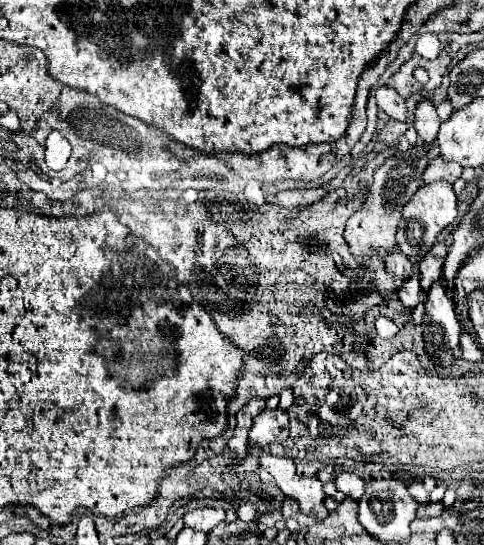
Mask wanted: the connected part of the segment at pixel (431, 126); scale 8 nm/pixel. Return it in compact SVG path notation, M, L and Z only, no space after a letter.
M421 99L415 107L415 129L419 133L419 137L425 141L425 145L429 149L433 149L433 141L437 137L439 131L439 117L437 117L437 109L429 99Z

